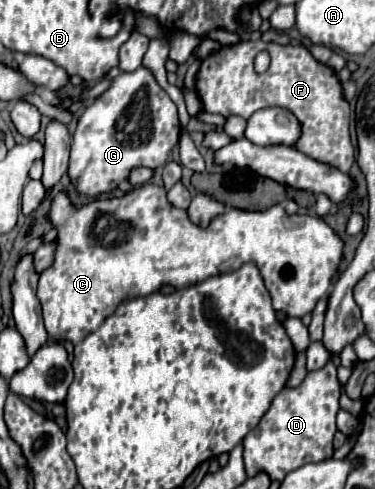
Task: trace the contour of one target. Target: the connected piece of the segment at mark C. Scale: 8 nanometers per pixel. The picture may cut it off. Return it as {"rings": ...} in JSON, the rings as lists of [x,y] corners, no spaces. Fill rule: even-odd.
{"rings":[[[145,183],[145,185],[141,185],[141,187],[135,187],[131,193],[123,195],[123,197],[95,199],[95,201],[91,201],[91,203],[85,203],[85,205],[79,207],[79,209],[73,207],[73,203],[71,203],[71,199],[69,199],[67,193],[57,193],[57,195],[53,197],[53,201],[51,201],[49,219],[51,219],[51,221],[57,225],[57,229],[59,229],[59,235],[57,235],[59,247],[57,247],[55,263],[53,263],[49,269],[45,269],[45,271],[41,273],[39,287],[37,287],[37,297],[39,297],[41,307],[43,307],[43,319],[45,319],[45,329],[47,329],[47,333],[49,333],[49,339],[51,339],[51,341],[59,341],[59,343],[63,343],[63,341],[79,343],[81,339],[85,339],[85,335],[89,335],[91,331],[95,331],[95,329],[101,325],[101,321],[105,321],[105,317],[113,315],[115,309],[117,309],[123,301],[133,299],[133,297],[141,297],[141,295],[149,295],[149,293],[157,291],[163,283],[169,283],[169,285],[173,285],[173,287],[187,287],[187,285],[201,283],[201,281],[205,281],[207,277],[213,277],[215,273],[227,273],[229,269],[231,269],[231,271],[233,271],[233,269],[239,269],[243,263],[251,263],[251,261],[257,263],[257,267],[259,267],[259,271],[261,271],[261,275],[263,275],[263,281],[265,281],[267,291],[271,293],[275,311],[279,311],[279,313],[283,311],[287,317],[289,317],[289,315],[291,315],[291,317],[303,317],[303,315],[307,315],[307,313],[311,313],[311,311],[315,309],[315,305],[317,305],[319,299],[323,299],[323,297],[329,295],[329,291],[331,291],[331,279],[339,273],[339,267],[341,267],[341,263],[343,263],[343,249],[345,249],[343,239],[341,239],[323,219],[311,217],[311,215],[297,215],[297,213],[295,213],[295,215],[289,215],[281,205],[273,205],[273,207],[269,207],[269,209],[265,209],[265,211],[229,209],[229,211],[225,211],[223,215],[219,215],[207,229],[201,229],[201,227],[197,227],[197,225],[193,225],[193,223],[189,221],[185,209],[177,209],[177,207],[173,207],[173,205],[167,201],[163,187],[153,185],[153,183]],[[99,217],[109,219],[109,225],[107,225],[107,229],[103,231],[101,237],[97,235],[97,219],[99,219]]]}

